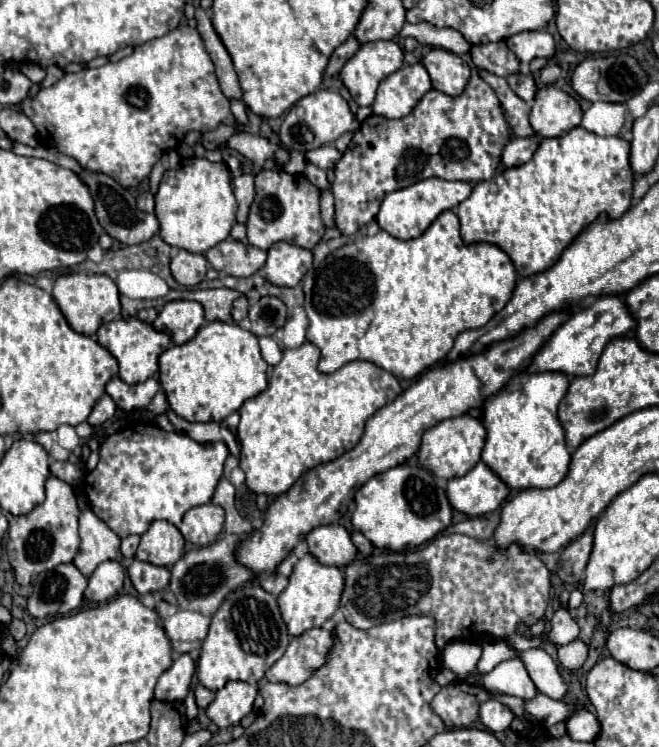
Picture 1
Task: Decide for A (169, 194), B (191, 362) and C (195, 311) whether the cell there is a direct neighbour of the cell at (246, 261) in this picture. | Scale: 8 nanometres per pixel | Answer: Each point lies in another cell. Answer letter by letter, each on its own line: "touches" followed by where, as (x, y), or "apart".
A: touches (217, 243)
B: apart
C: apart

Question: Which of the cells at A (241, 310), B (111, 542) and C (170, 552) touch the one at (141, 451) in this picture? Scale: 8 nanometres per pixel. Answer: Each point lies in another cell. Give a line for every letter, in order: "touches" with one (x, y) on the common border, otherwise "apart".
A: apart
B: touches (104, 521)
C: touches (159, 519)

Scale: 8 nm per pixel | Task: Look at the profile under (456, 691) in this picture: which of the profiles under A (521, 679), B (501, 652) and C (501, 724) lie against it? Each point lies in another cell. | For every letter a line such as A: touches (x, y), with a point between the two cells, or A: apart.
A: touches (485, 688)
B: touches (471, 683)
C: touches (478, 707)

